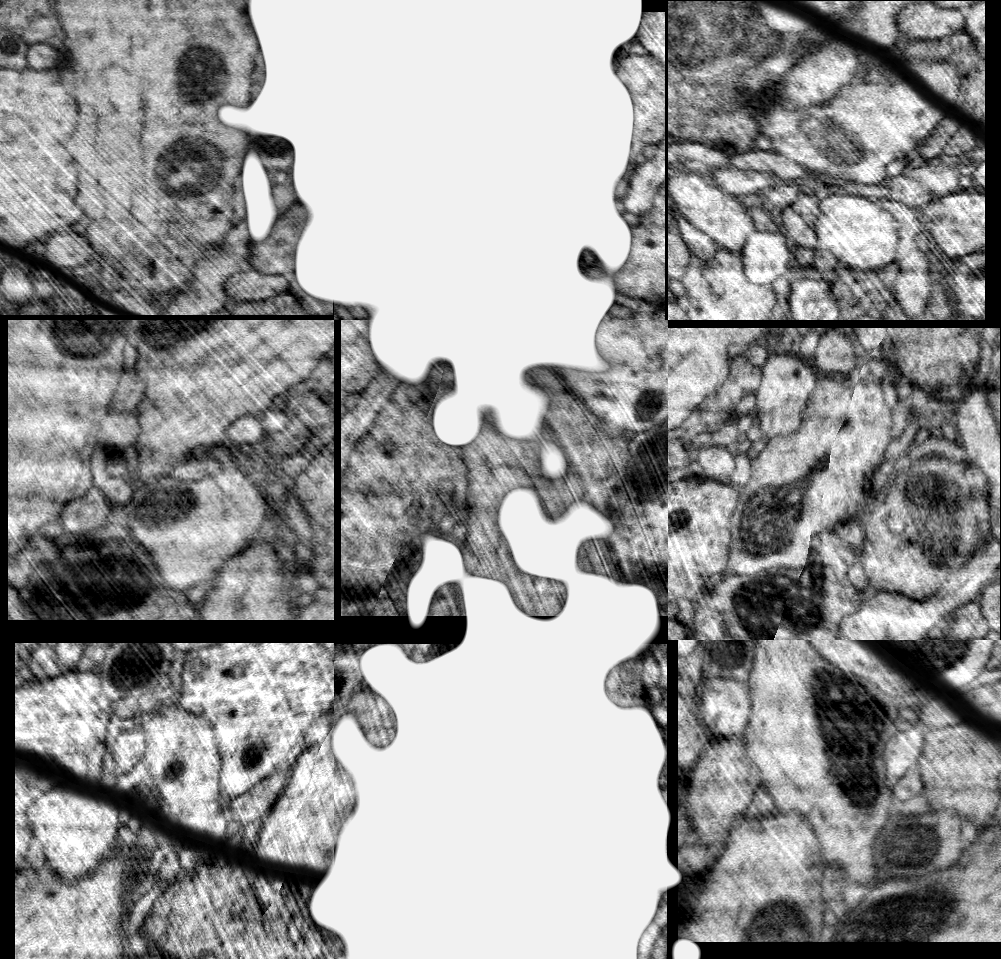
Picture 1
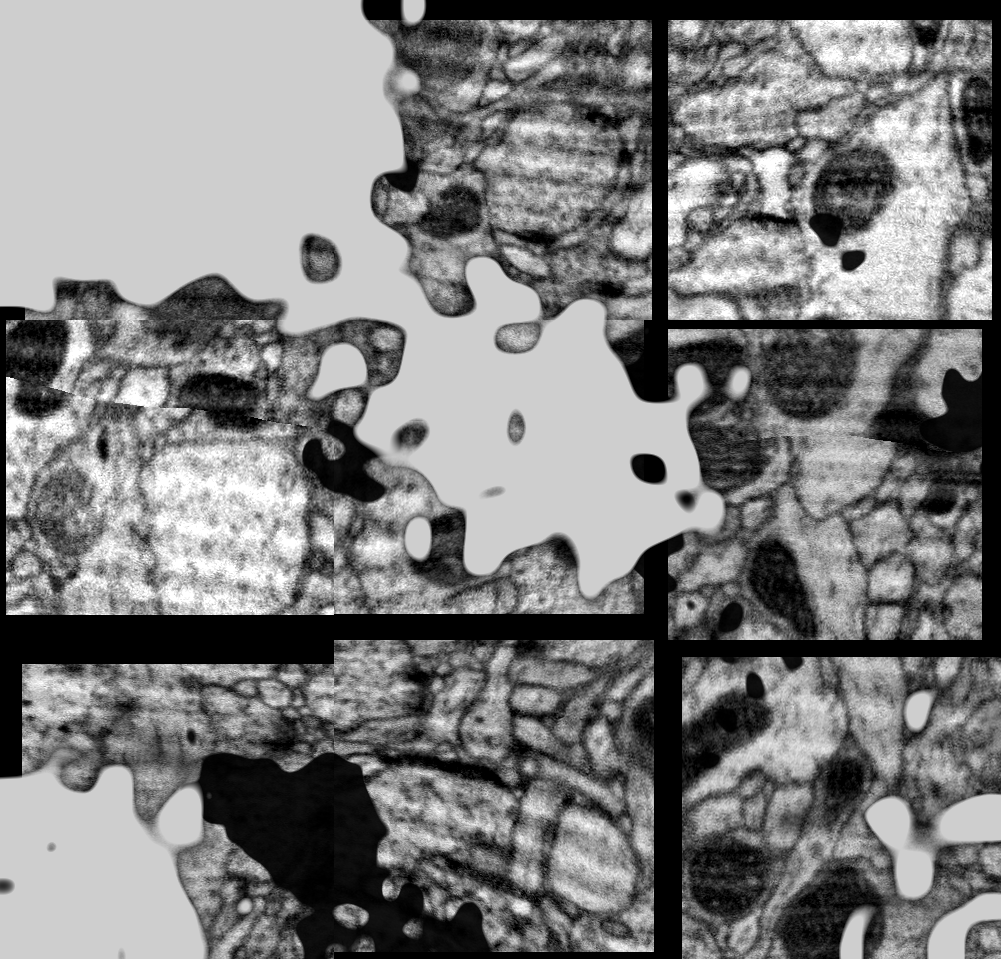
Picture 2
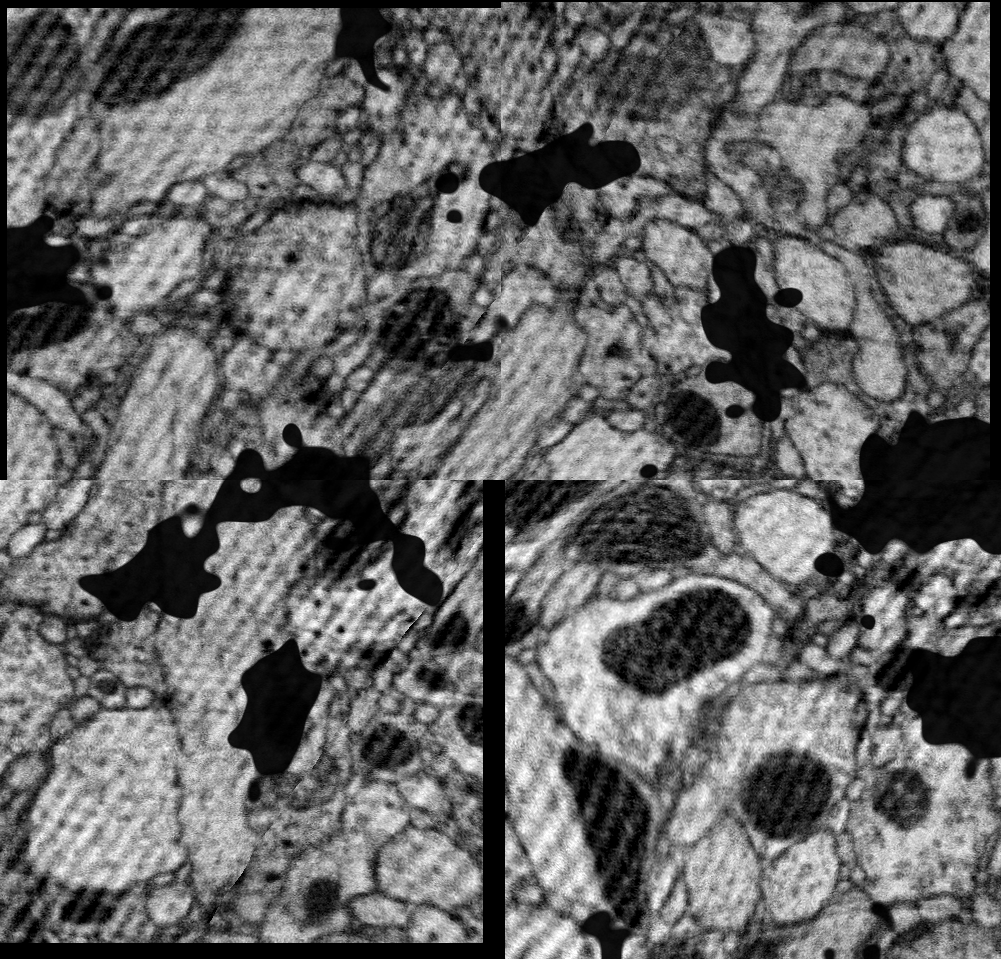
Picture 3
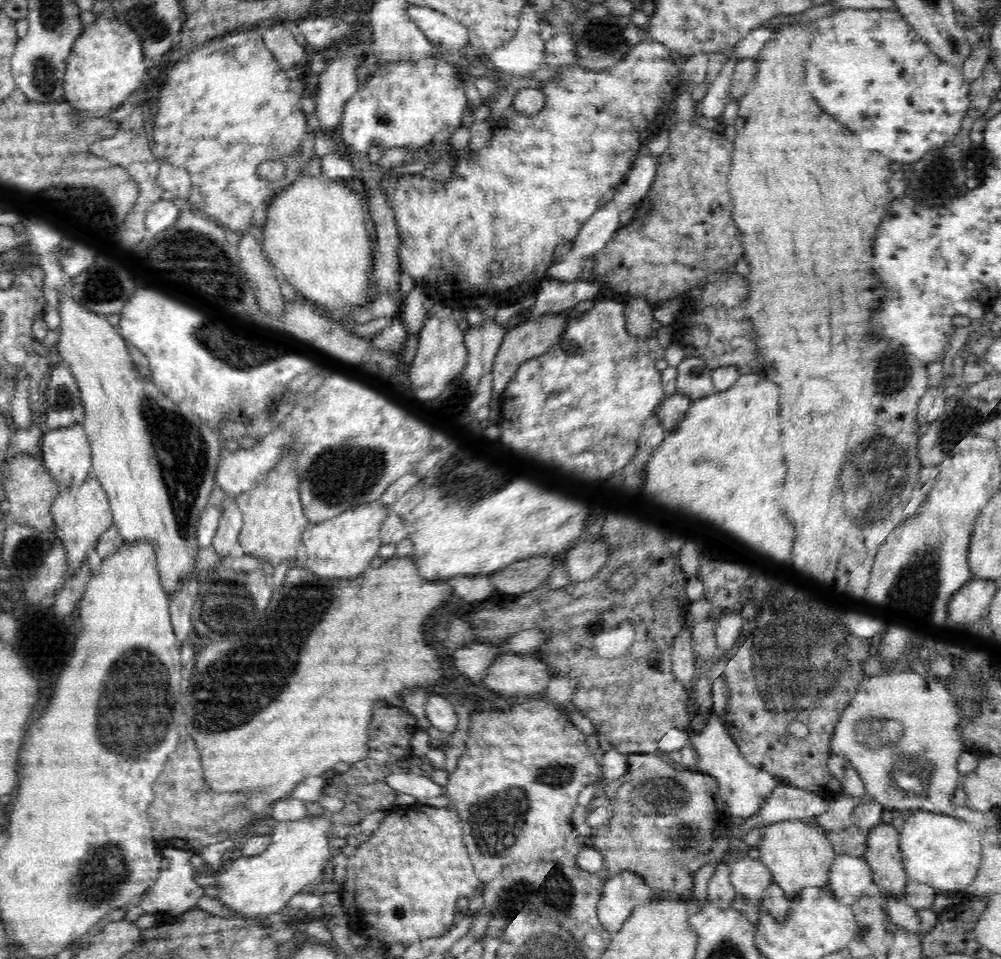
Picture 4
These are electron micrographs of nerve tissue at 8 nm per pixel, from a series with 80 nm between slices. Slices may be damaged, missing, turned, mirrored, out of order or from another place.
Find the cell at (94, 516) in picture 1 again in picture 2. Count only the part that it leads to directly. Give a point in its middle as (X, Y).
(773, 166)

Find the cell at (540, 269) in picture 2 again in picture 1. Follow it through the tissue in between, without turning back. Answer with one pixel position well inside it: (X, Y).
(716, 461)

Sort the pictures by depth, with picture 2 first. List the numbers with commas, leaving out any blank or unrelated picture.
2, 4, 3, 1

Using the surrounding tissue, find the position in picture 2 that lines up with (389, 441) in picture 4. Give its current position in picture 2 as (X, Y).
(549, 579)

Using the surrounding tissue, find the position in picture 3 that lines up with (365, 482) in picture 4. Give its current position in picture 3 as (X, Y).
(811, 798)

